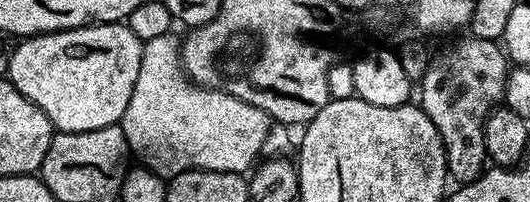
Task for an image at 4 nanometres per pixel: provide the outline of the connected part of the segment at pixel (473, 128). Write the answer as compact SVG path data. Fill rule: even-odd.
M465 37L431 57L420 83L420 105L428 120L436 124L436 132L440 132L449 177L459 178L462 184L473 182L487 165L484 124L490 111L502 102L508 69L507 55L497 41Z

